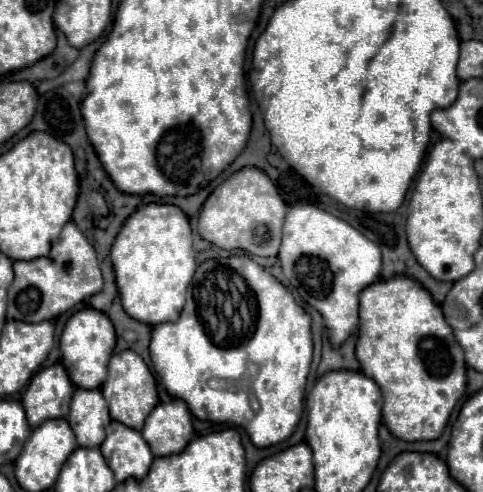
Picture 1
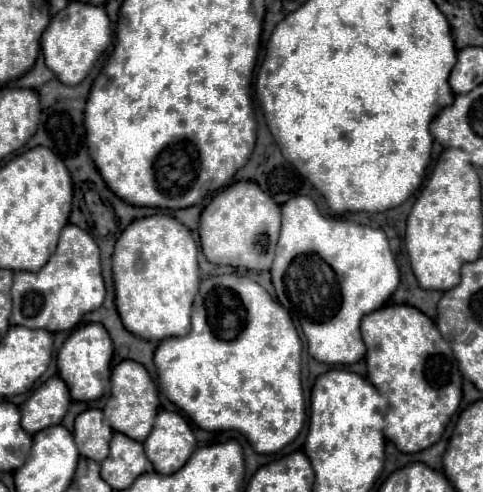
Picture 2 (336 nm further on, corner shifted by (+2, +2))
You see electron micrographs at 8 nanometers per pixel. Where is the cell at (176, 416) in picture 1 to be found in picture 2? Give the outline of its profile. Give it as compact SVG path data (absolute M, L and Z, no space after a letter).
M159 411L153 431L143 441L147 459L157 473L171 475L179 471L191 457L197 441L187 421L175 411Z

